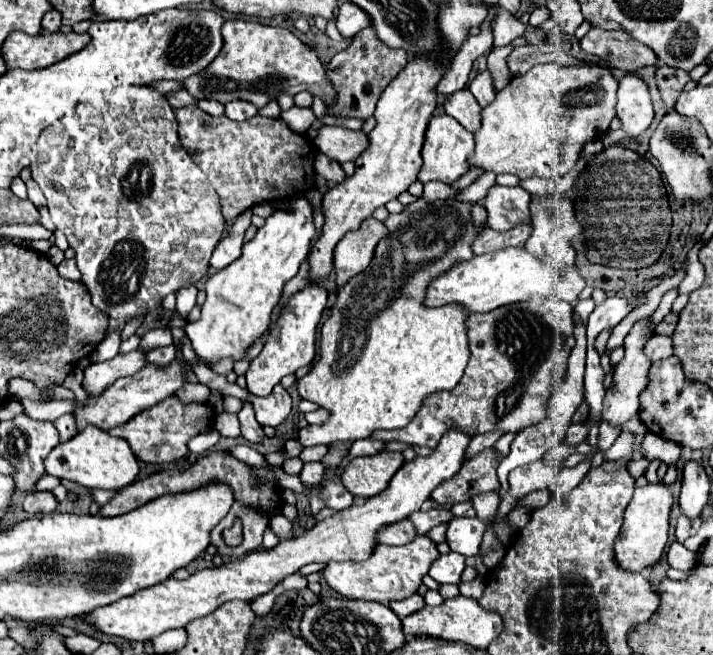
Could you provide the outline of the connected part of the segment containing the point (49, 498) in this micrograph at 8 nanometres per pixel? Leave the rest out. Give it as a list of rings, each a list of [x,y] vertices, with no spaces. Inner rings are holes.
[[[33,491],[25,497],[23,501],[23,509],[29,515],[45,515],[45,513],[53,513],[57,509],[57,499],[53,497],[53,493],[49,491]]]

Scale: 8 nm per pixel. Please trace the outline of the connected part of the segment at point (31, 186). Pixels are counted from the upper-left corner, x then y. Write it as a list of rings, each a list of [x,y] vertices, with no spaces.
[[[29,179],[25,185],[27,185],[29,201],[31,201],[35,207],[41,207],[41,205],[45,205],[45,195],[39,191],[39,187],[35,187],[35,181],[33,181],[33,179]]]

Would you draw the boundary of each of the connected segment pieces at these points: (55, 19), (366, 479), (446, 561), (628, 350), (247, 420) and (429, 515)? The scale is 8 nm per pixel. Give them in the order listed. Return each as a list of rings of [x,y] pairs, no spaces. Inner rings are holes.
[[[53,9],[47,13],[47,17],[43,17],[43,29],[49,33],[57,33],[61,27],[61,15]]]
[[[383,451],[371,457],[355,457],[343,469],[341,483],[355,495],[355,497],[371,497],[383,491],[391,477],[399,471],[405,463],[403,453]]]
[[[447,553],[441,555],[433,565],[429,575],[439,581],[439,583],[453,583],[459,585],[461,583],[461,573],[465,569],[465,557],[463,555],[455,555],[455,553]]]
[[[651,317],[639,319],[633,325],[633,329],[629,331],[629,335],[625,337],[625,357],[617,365],[617,369],[615,369],[615,381],[607,389],[607,395],[605,395],[605,401],[603,401],[603,419],[609,421],[615,427],[621,427],[629,417],[637,415],[637,411],[639,411],[639,393],[645,391],[647,385],[649,385],[651,359],[647,355],[643,355],[645,343],[653,337],[653,331],[649,329],[649,323],[651,323]]]
[[[245,401],[243,409],[239,411],[239,421],[241,421],[241,435],[249,441],[249,443],[261,443],[265,439],[263,427],[257,423],[255,419],[255,411],[253,407]]]
[[[429,509],[429,511],[413,512],[408,519],[415,525],[418,534],[427,534],[433,527],[441,525],[441,523],[449,523],[455,519],[455,515],[449,509]]]

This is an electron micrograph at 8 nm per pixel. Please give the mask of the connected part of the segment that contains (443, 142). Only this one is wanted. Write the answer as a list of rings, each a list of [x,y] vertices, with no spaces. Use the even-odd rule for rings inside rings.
[[[435,115],[429,121],[427,133],[425,133],[425,143],[421,149],[421,157],[423,157],[423,167],[417,175],[417,179],[421,183],[429,183],[429,181],[443,181],[443,183],[453,183],[457,181],[461,175],[465,175],[469,171],[467,167],[467,157],[475,151],[475,137],[471,131],[467,131],[459,121],[455,121],[449,115]]]

